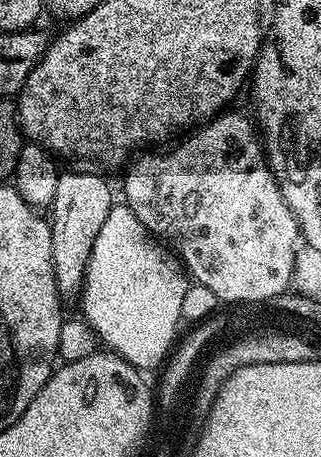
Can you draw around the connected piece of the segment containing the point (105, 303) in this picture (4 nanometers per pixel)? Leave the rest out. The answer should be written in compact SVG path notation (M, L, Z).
M126 202L112 203L109 215L105 217L101 231L97 233L97 242L93 242L93 250L87 259L87 273L81 293L81 316L95 332L96 341L134 368L158 369L176 347L177 337L180 335L179 324L183 320L185 290L188 286L189 276L179 257L164 247L145 226L141 226L141 222L137 222L137 214L133 214Z

